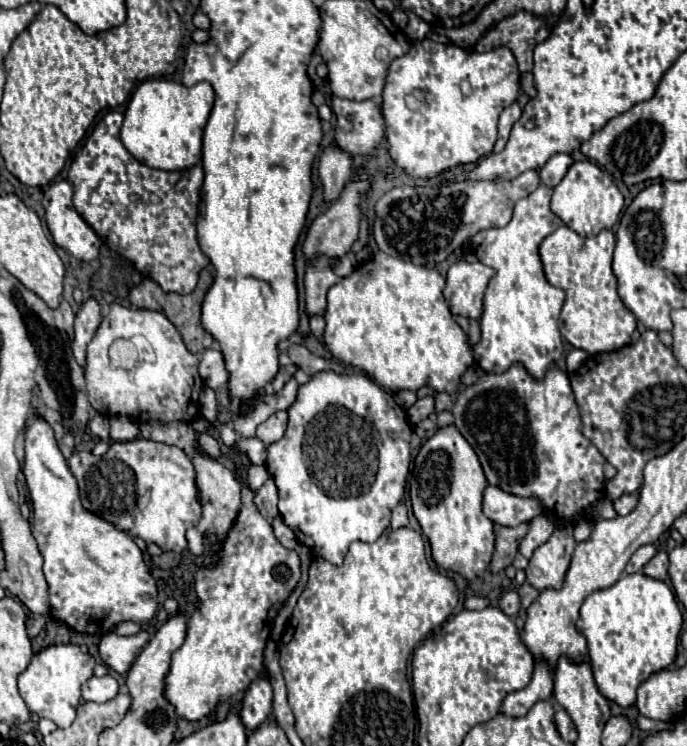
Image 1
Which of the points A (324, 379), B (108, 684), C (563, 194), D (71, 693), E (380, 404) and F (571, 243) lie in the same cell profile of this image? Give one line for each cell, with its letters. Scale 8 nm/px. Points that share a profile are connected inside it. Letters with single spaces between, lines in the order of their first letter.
A E
B
C
D
F

